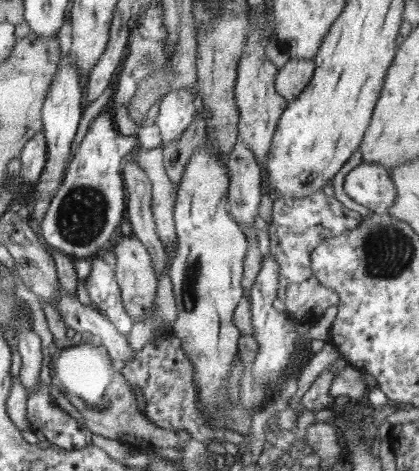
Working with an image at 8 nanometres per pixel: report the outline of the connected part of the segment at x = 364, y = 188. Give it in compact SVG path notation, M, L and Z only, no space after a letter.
M363 162L352 169L345 177L343 189L350 199L372 211L387 213L396 201L390 171L380 163Z

